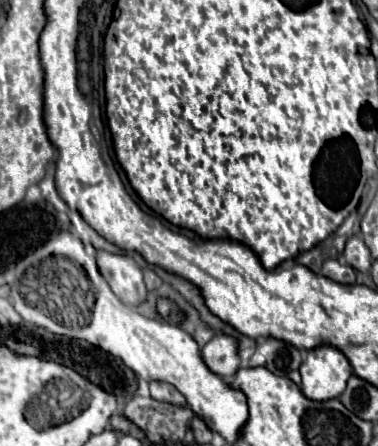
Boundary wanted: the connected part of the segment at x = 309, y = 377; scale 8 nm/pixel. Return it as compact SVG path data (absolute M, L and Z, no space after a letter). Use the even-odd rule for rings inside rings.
M318 346L308 352L308 358L300 366L300 374L304 396L324 402L338 398L344 392L352 366L340 350L332 346Z

